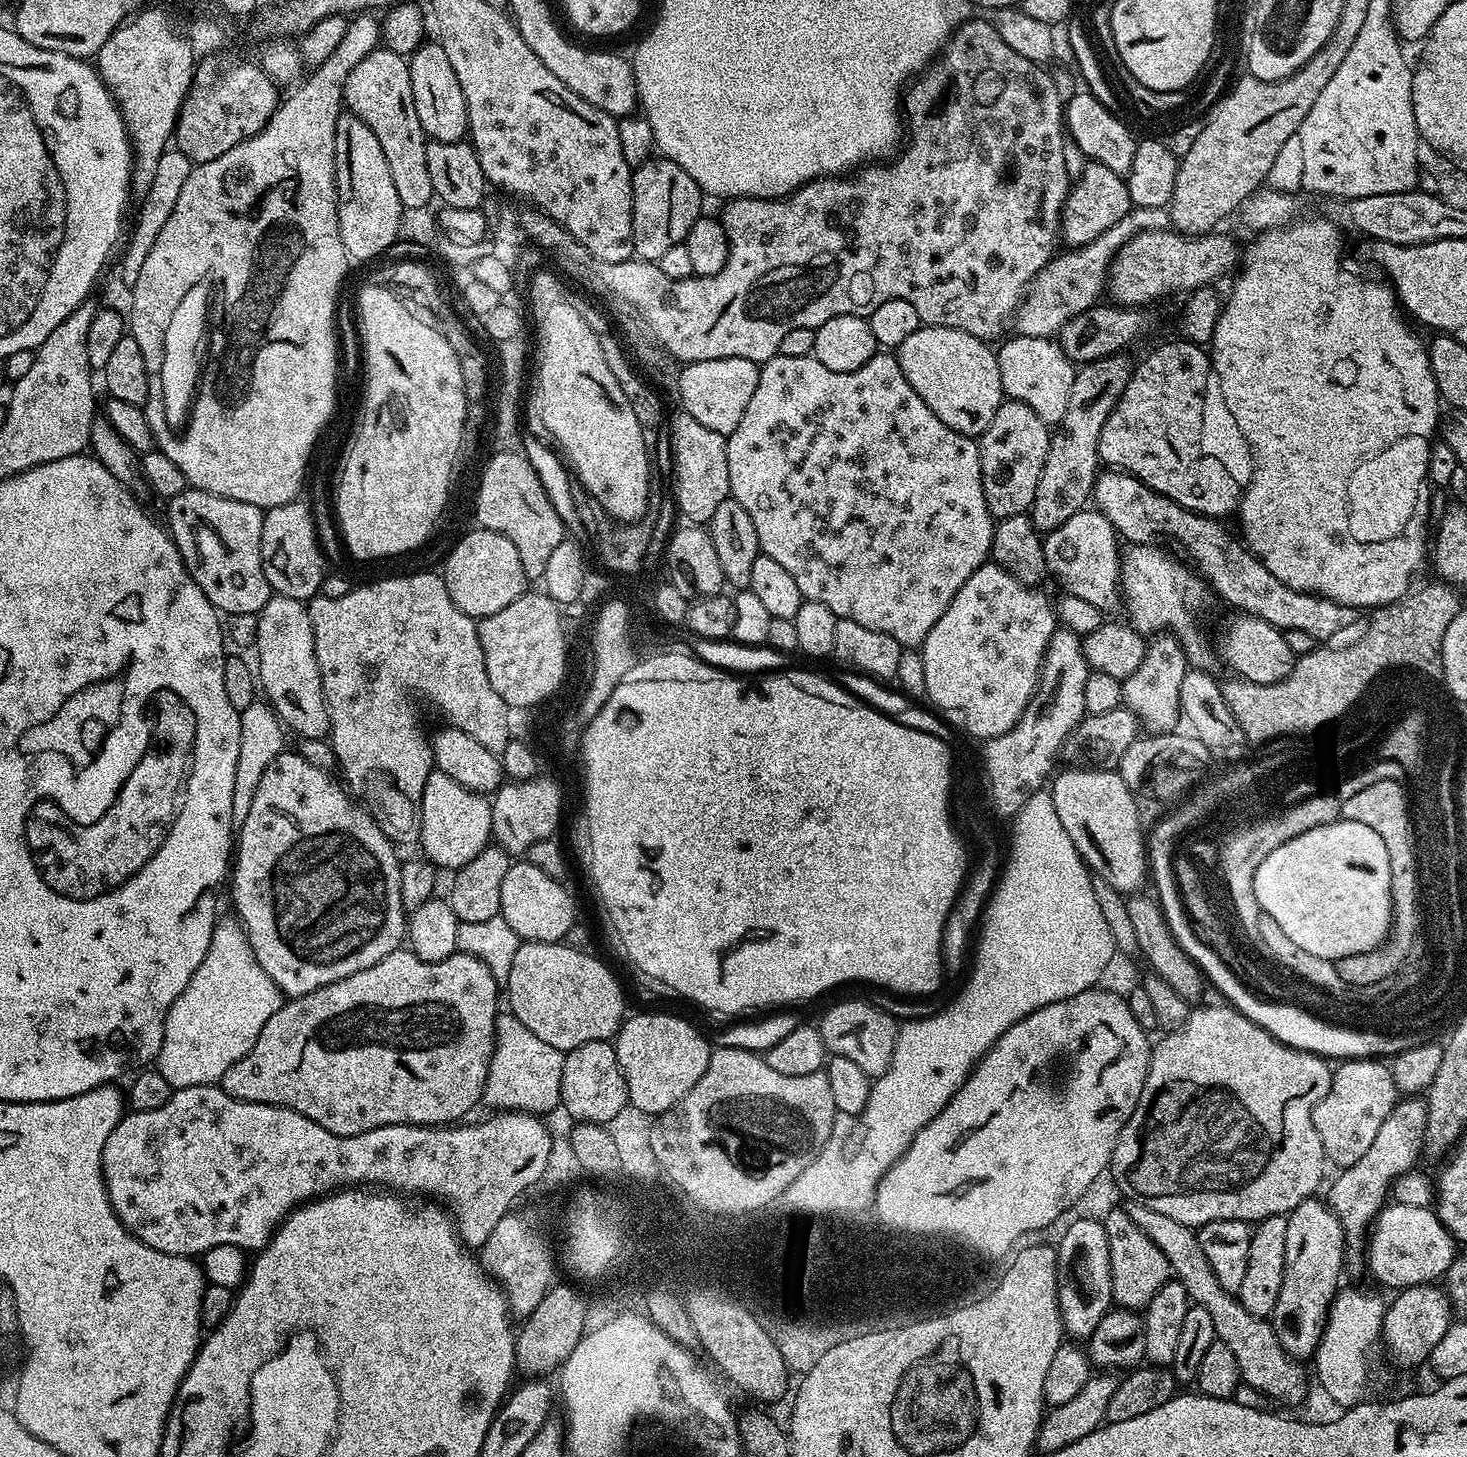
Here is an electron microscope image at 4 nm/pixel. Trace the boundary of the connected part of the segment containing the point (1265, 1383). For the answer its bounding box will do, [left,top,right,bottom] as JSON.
[1122,1200,1310,1407]

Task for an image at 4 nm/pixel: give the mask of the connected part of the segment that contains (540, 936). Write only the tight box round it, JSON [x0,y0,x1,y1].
[499,862,577,944]

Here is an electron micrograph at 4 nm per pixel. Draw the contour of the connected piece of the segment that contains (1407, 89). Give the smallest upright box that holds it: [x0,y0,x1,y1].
[1297,71,1420,199]

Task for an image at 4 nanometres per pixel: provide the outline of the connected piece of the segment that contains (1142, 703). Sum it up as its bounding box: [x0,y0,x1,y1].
[1122,634,1189,734]

